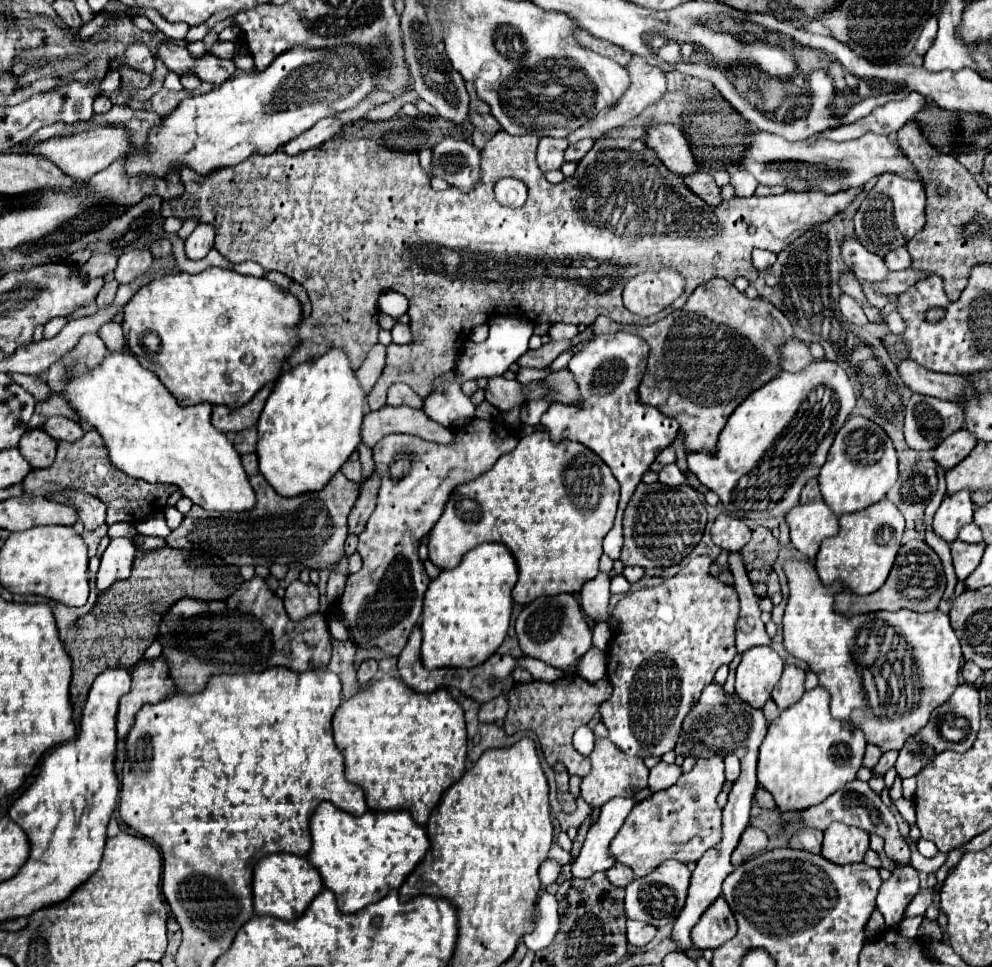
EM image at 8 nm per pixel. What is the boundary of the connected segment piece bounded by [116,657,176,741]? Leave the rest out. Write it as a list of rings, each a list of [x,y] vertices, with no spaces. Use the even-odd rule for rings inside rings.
[[[162,657],[152,661],[140,661],[132,669],[132,691],[120,699],[118,707],[118,739],[124,741],[130,733],[136,713],[146,703],[158,703],[176,693],[172,679],[168,677],[168,667]]]

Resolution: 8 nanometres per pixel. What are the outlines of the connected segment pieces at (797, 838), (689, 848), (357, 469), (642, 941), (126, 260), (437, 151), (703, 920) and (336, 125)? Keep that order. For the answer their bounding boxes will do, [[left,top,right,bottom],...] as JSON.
[[790,829,822,853],[610,757,724,877],[340,461,362,481],[628,921,656,947],[114,249,154,283],[432,135,480,189],[692,897,736,949],[284,117,342,155]]

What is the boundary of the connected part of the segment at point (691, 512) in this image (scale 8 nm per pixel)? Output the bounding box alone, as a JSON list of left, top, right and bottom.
[620,483,706,567]

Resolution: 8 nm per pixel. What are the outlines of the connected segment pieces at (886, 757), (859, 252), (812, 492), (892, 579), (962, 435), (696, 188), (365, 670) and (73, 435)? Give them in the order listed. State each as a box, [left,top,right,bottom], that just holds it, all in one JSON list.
[[874,751,898,775],[840,237,888,281],[800,479,822,503],[836,541,946,615],[934,429,976,469],[684,171,724,205],[358,659,378,687],[42,417,84,441]]

